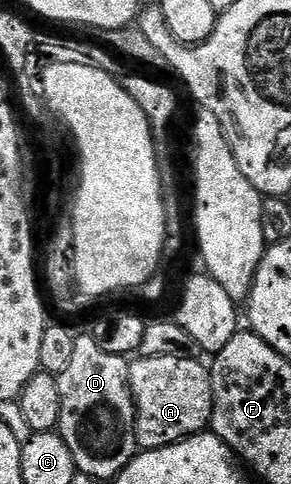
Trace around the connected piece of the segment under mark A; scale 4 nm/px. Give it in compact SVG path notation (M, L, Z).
M138 357L130 363L130 392L134 394L136 417L136 437L142 451L155 451L187 439L189 435L203 434L209 428L214 412L212 381L207 364L198 359L184 357Z

